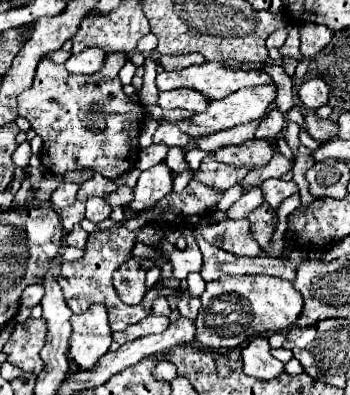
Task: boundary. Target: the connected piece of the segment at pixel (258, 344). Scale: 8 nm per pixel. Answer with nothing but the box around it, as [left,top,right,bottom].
[242,337,284,379]

